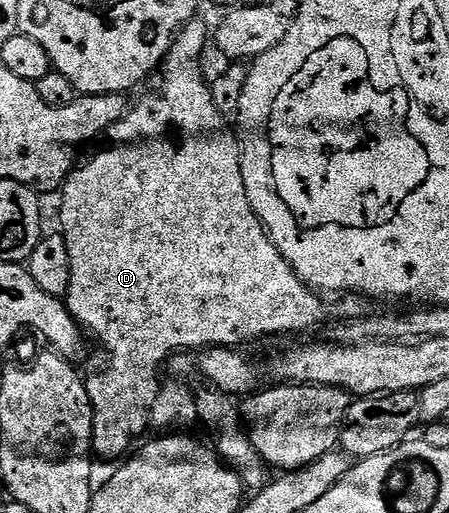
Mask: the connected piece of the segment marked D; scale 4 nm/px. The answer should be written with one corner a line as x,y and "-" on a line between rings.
195,17
189,23
183,26
182,30
174,37
174,44
170,46
170,52
167,53
164,60
164,72
166,71
166,84
162,87
162,95
146,95
139,103
135,102
130,110
126,112
126,116
119,121
115,127
111,127
108,132
108,139
112,142
118,143
115,147
110,147
107,151
99,153
95,159
90,159
86,164
79,166
77,169
70,172
66,182
60,188
60,196
62,195
62,227
60,233
66,238
68,245
68,257
72,261
72,281
68,285
68,293
64,297
64,302
67,309
72,313
72,317
77,321
79,327
91,340
94,339
103,347
103,351
99,355
91,354
90,359
90,375
86,379
86,388
88,389
88,397
94,406
94,446
92,448
95,456
103,455
106,459
114,459
117,455
125,456
143,438
141,437
145,431
148,431
150,420
150,409
152,401
156,399
156,393
160,386
160,378
158,379
158,370
162,367
162,362
165,361
169,355
174,355
177,351
194,351
199,349
209,349
211,347
232,347
237,348
238,343
246,343
249,339
266,339
269,335
284,335
286,333
294,333
296,331
310,331
317,323
322,323
326,319
326,303
321,294
315,291
314,288
309,287
308,284
288,265
288,261
280,253
280,249
276,249
276,245
270,239
269,233
266,231
266,226
260,221
260,217
252,209
252,205
248,201
248,193
244,189
244,173
242,172
242,144
238,141
235,128
226,124
227,116
220,109
216,109
216,101
214,100
214,93
211,84
206,83
206,79
202,76
202,50
205,49
206,43
208,47
208,27
201,23
201,18

